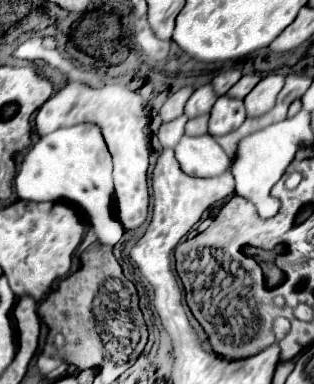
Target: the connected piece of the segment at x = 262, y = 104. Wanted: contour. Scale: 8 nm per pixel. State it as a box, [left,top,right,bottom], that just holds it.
[244,74,284,118]

